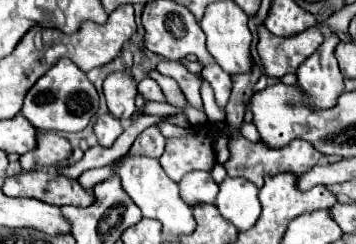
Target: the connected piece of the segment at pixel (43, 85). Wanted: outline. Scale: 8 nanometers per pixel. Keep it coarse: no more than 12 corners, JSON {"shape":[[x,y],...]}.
{"shape":[[61,58],[27,92],[37,130],[81,132],[99,94]]}

